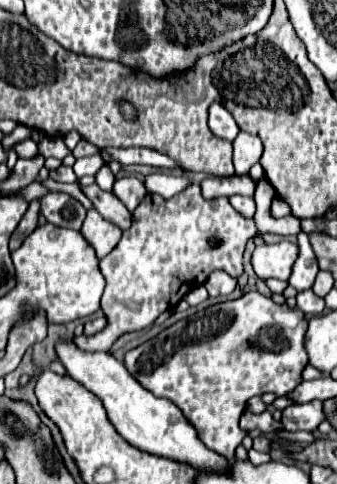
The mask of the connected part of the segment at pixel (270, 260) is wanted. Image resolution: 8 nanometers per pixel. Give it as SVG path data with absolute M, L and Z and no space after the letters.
M288 240L278 244L262 244L256 246L252 254L252 266L258 278L278 278L288 280L292 264L298 258L298 244L292 244Z

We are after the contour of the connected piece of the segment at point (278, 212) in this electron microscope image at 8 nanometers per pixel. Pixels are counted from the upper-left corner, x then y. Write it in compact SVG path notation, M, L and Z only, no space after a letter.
M280 197L274 198L271 205L271 214L274 218L281 218L291 213L288 204Z

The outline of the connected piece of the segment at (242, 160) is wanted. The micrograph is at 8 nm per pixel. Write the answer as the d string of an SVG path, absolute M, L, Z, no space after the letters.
M240 132L232 146L234 146L234 168L238 174L246 174L262 156L262 142L258 136Z

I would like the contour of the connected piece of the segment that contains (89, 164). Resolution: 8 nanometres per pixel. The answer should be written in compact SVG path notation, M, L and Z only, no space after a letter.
M94 154L94 156L90 156L90 158L80 158L80 160L76 160L76 164L74 164L72 168L74 168L76 176L82 178L82 176L94 176L104 164L106 164L106 162L102 160L102 156L100 156L100 154Z

